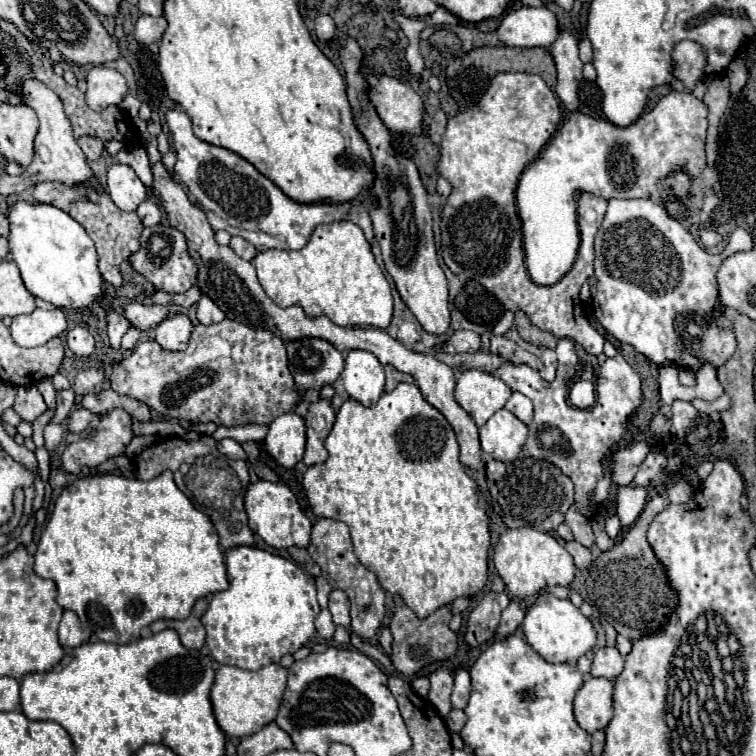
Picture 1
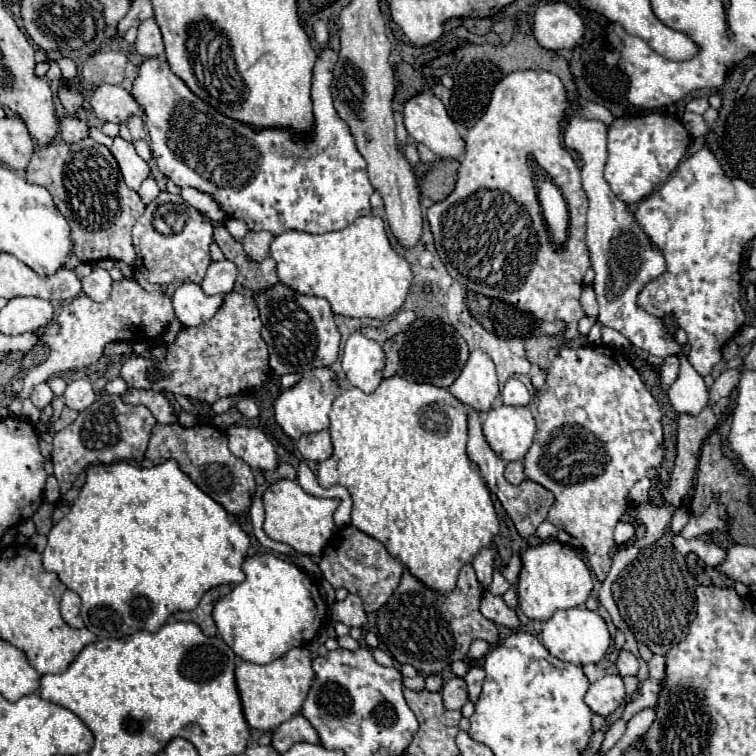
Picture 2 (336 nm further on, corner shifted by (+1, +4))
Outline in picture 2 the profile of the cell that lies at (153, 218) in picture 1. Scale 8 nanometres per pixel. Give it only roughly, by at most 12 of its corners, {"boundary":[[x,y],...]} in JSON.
{"boundary":[[149,176],[137,190],[141,202],[147,206],[159,196],[159,186]]}

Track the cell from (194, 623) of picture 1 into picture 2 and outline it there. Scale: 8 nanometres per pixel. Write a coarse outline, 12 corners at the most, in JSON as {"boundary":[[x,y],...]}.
{"boundary":[[231,586],[211,588],[191,612],[175,612],[175,620],[193,622],[205,636],[215,636],[211,618],[215,602]]}

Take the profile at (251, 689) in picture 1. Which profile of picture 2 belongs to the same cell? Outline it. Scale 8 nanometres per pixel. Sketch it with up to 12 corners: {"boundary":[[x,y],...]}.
{"boundary":[[307,648],[237,664],[247,724],[269,732],[299,714],[313,672]]}

